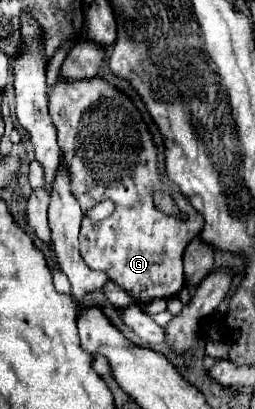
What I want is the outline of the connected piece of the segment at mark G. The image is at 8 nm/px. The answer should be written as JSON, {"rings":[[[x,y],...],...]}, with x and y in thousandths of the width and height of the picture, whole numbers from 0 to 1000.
{"rings":[[[227,186],[212,215],[188,225],[188,264],[204,298],[227,318],[227,357],[275,411],[282,469],[306,484],[322,513],[337,518],[416,484],[455,499],[447,523],[392,543],[361,543],[345,528],[322,533],[314,621],[329,641],[369,660],[408,660],[416,670],[431,670],[439,689],[494,704],[533,729],[533,738],[690,724],[729,694],[714,660],[714,616],[729,597],[800,557],[800,533],[698,465],[675,465],[667,474],[682,479],[698,509],[737,523],[729,543],[714,543],[706,528],[643,523],[604,504],[596,469],[643,460],[620,421],[620,367],[580,318],[580,303],[565,298],[525,249],[502,240],[494,225],[424,205],[408,191],[251,196]]]}

